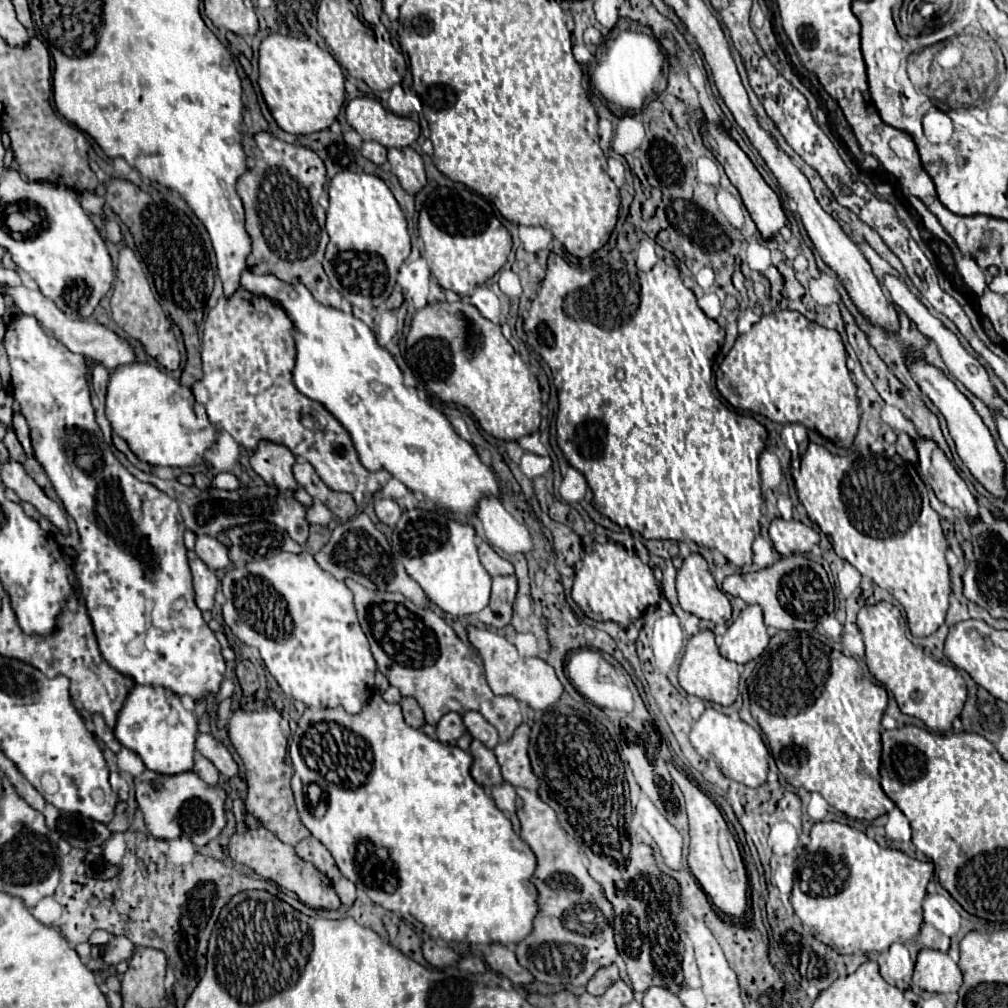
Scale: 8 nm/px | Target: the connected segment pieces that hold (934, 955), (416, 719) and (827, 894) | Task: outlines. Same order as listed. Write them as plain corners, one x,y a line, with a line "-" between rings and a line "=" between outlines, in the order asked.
922,949
916,959
912,981
930,993
956,993
962,985
962,973
948,953
=
402,697
402,701
400,701
400,707
402,707
402,713
404,713
404,719
406,719
406,723
410,725
410,727
422,727
424,725
424,713
422,713
422,709
420,709
420,705
418,705
418,701
416,699
412,699
412,697
=
820,821
810,829
810,843
806,847
802,869
798,871
798,885
792,889
792,907
802,925
822,943
830,945
836,953
872,953
888,951
892,943
906,943
918,935
922,925
922,901
926,885
934,878
934,865
918,861
902,851
880,847
862,831
836,821

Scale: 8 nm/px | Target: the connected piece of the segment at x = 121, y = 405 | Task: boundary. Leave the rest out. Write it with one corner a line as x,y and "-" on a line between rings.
130,363
118,367
108,385
106,397
106,417
112,423
114,433
118,433
132,449
140,461
162,467
194,467
204,463
204,451
216,443
216,429
208,421
204,407
196,403
192,391
180,385
167,371
148,363

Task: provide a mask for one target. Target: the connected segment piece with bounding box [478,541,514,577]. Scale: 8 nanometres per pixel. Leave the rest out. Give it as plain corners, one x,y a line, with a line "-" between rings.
482,541
478,545
478,553
480,553
480,561
482,561
484,569
490,573
490,577
512,575
514,573
514,567
506,559
502,559
486,541

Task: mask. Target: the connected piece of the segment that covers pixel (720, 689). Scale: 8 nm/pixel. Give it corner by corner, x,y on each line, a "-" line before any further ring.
704,629
688,639
688,645
678,669
678,681
686,693
718,705
732,705
738,697
738,677
740,677
738,665
718,653
718,645
714,643
712,631

